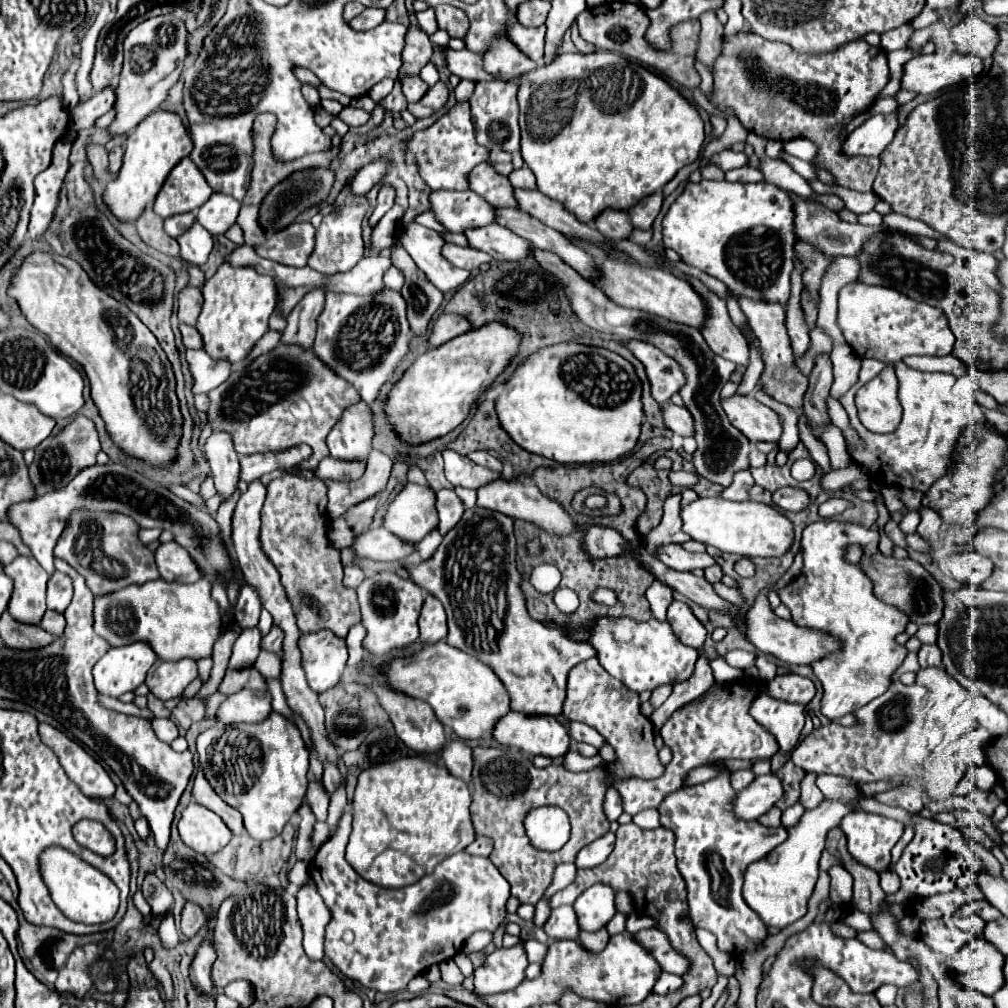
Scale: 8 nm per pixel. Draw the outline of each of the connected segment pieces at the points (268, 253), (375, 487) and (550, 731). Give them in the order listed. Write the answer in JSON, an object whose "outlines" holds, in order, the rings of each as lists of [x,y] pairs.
{"outlines":[[[[290,223],[286,229],[270,235],[264,245],[256,247],[258,255],[278,261],[282,265],[304,267],[314,251],[314,227],[312,223]]],[[[372,449],[368,455],[366,473],[360,479],[356,481],[326,479],[324,483],[328,487],[328,515],[336,519],[348,507],[382,491],[390,479],[390,469],[392,469],[392,459],[386,453]]],[[[510,711],[506,713],[502,719],[498,719],[498,723],[492,729],[492,737],[506,747],[516,747],[528,755],[546,755],[552,759],[562,759],[564,753],[570,747],[570,737],[566,727],[556,719],[556,717],[546,717],[546,715],[524,715],[524,713],[516,713]]]]}

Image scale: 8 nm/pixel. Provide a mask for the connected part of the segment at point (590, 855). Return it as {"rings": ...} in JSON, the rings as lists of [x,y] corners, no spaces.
{"rings":[[[606,833],[604,837],[590,843],[586,849],[582,849],[576,857],[576,867],[594,867],[606,861],[606,857],[614,849],[614,833]]]}

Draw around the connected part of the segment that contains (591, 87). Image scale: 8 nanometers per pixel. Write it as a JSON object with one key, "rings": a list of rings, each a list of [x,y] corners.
{"rings":[[[610,51],[562,53],[552,65],[536,67],[520,83],[522,159],[536,177],[538,191],[560,201],[584,223],[602,209],[630,209],[662,187],[688,163],[696,161],[704,143],[704,121],[696,107],[668,81],[644,65]]]}

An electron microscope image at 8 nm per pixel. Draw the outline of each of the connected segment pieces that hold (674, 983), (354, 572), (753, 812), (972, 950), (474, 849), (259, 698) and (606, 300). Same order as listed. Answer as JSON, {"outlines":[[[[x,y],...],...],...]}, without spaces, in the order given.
{"outlines":[[[[662,971],[656,979],[656,985],[654,985],[654,993],[670,993],[670,991],[676,991],[678,987],[682,985],[682,979],[674,973],[668,973],[668,971]]],[[[350,565],[350,567],[344,567],[344,585],[350,587],[350,589],[356,589],[360,585],[360,581],[364,579],[364,573],[360,567],[356,565]]],[[[774,773],[756,775],[746,789],[736,793],[732,801],[732,813],[738,819],[752,821],[762,817],[780,797],[782,797],[782,785]]],[[[972,937],[952,959],[950,969],[954,979],[982,995],[994,995],[1004,983],[1004,957],[982,937]]],[[[476,835],[474,843],[470,843],[466,849],[466,853],[470,855],[480,855],[480,857],[488,857],[490,851],[492,851],[492,839],[488,837],[482,837],[482,835]]],[[[238,691],[228,695],[218,711],[216,719],[220,725],[234,725],[234,723],[260,723],[270,715],[270,693],[266,691]]],[[[534,249],[534,259],[542,267],[546,267],[546,271],[558,275],[558,279],[566,285],[566,293],[570,295],[572,309],[576,311],[576,315],[582,323],[586,323],[588,327],[592,327],[596,331],[616,335],[618,339],[642,339],[646,343],[656,345],[658,349],[666,351],[666,355],[670,355],[678,363],[682,363],[688,383],[686,383],[686,387],[682,387],[680,395],[686,403],[686,409],[694,415],[696,431],[698,431],[698,435],[696,435],[698,449],[692,455],[692,463],[696,465],[696,471],[700,477],[706,477],[714,483],[720,483],[722,487],[728,487],[732,483],[732,475],[736,471],[748,467],[748,453],[750,453],[748,439],[736,427],[732,427],[724,409],[720,407],[720,391],[728,383],[730,373],[736,369],[734,363],[714,355],[698,329],[684,327],[680,323],[670,323],[668,319],[662,319],[662,317],[656,317],[656,315],[650,315],[650,313],[644,313],[638,309],[626,309],[626,307],[620,307],[618,303],[610,301],[610,297],[606,297],[594,283],[586,281],[570,265],[562,263],[562,259],[558,259],[556,255],[550,255],[548,251]]]]}

